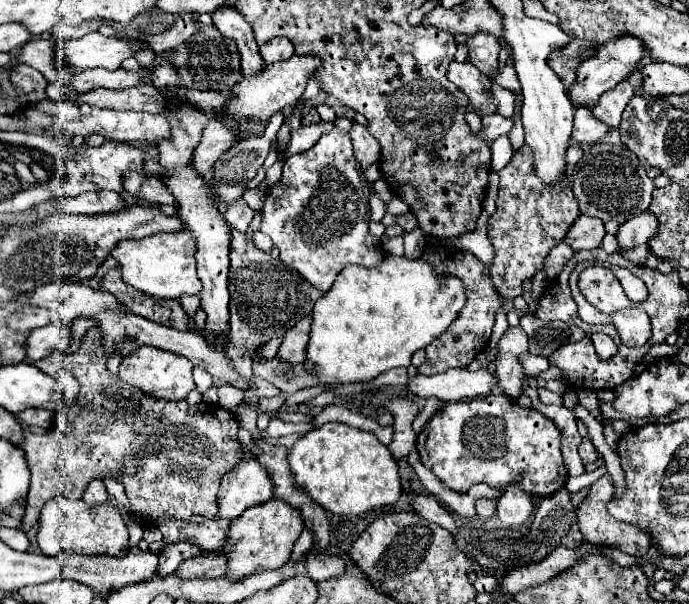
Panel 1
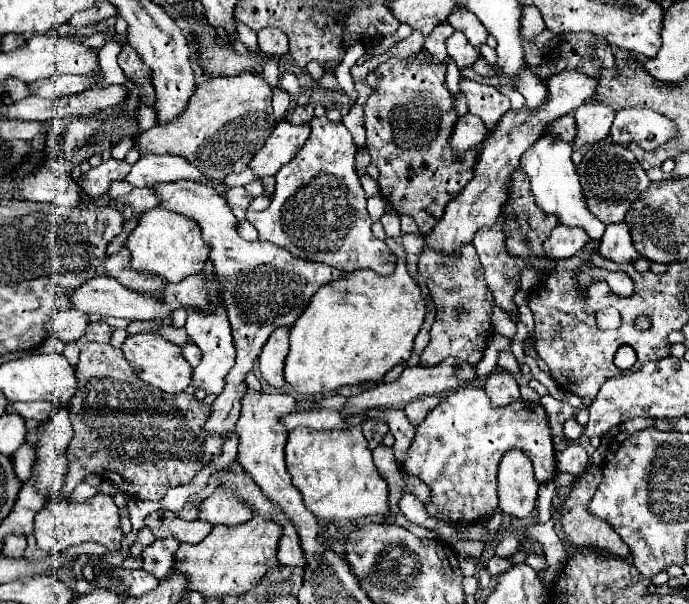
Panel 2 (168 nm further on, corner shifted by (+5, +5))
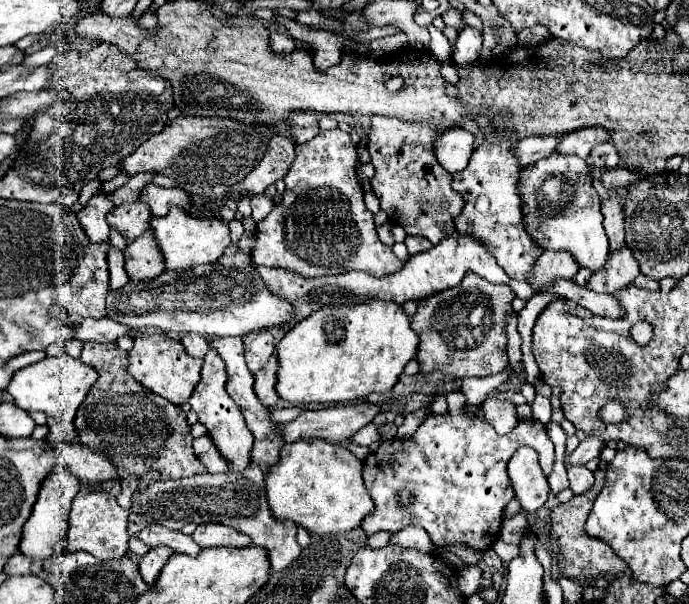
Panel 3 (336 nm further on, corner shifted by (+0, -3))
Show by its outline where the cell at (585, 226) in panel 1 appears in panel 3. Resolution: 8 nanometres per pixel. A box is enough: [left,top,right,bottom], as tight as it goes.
[529,250,579,290]

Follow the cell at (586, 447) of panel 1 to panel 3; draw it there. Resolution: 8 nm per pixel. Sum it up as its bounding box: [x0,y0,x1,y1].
[567,466,593,494]

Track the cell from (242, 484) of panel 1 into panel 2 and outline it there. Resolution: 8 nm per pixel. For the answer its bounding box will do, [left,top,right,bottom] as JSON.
[198,490,252,526]

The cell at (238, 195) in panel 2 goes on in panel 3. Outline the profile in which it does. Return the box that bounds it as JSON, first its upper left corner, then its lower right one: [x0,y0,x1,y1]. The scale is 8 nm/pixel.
[249,194,273,222]

